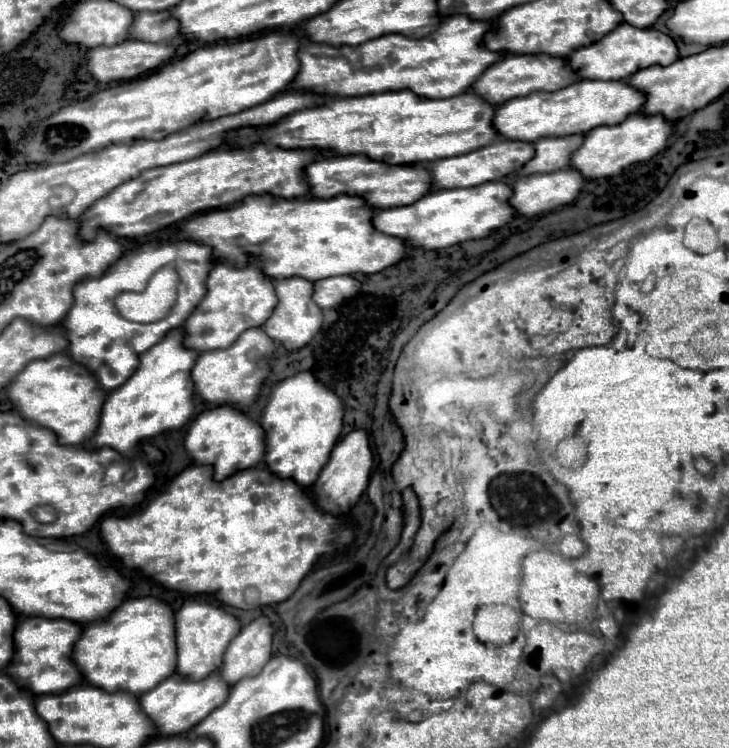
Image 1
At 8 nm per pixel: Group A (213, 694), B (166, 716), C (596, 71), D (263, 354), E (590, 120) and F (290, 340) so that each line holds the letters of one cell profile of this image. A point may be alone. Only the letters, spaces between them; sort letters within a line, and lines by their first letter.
A B
C
D
E
F

